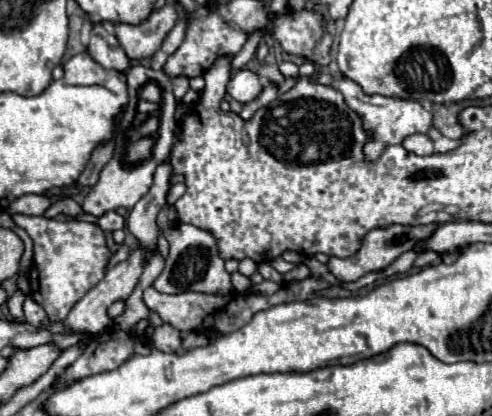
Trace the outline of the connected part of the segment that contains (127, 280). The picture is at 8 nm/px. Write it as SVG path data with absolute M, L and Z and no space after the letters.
M136 248L136 250L132 250L132 254L130 254L130 258L128 260L124 260L124 262L120 262L120 264L116 264L114 268L110 268L108 272L106 272L106 276L94 286L94 288L90 288L86 294L84 294L84 298L82 300L78 300L74 306L72 306L72 312L66 316L66 320L64 320L64 324L70 328L70 332L80 332L80 330L88 330L90 334L100 334L100 332L106 332L108 328L112 328L112 320L110 320L110 316L108 316L108 306L112 304L112 302L116 302L116 300L126 300L130 294L132 294L132 290L136 288L136 284L138 284L138 278L140 278L140 274L142 274L142 270L144 270L144 264L146 264L146 254L140 250L140 248Z

